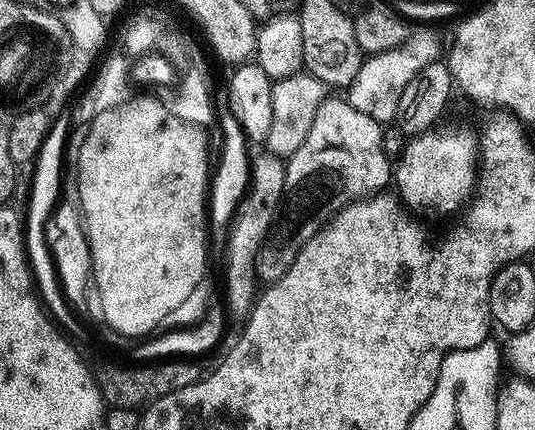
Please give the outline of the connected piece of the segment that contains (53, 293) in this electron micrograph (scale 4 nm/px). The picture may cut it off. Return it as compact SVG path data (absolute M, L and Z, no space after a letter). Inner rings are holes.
M68 112L61 114L58 118L56 116L52 120L47 139L44 140L37 160L33 163L32 189L30 190L29 207L25 214L25 247L35 287L44 308L59 325L70 321L70 318L66 316L65 308L62 308L62 302L58 300L57 289L54 288L54 274L49 265L46 248L41 244L41 227L45 213L49 212L49 205L53 203L53 193L57 193L57 153L60 153L61 141L69 136L72 126L72 116Z

